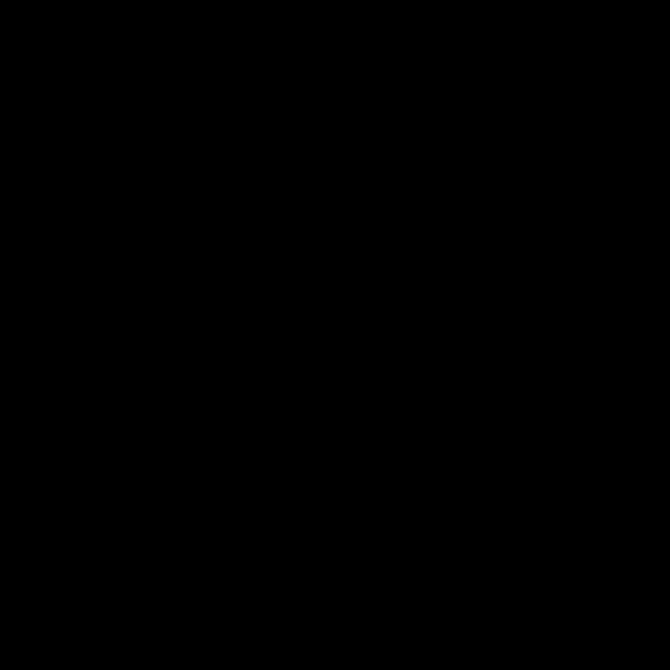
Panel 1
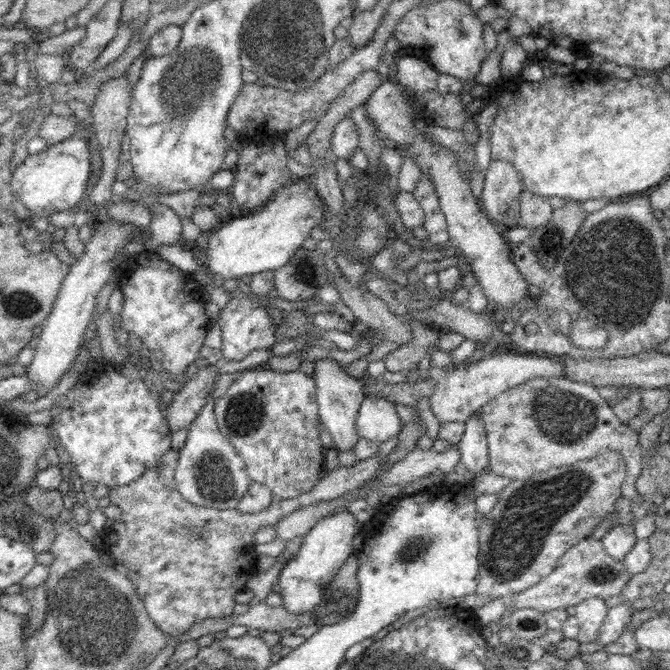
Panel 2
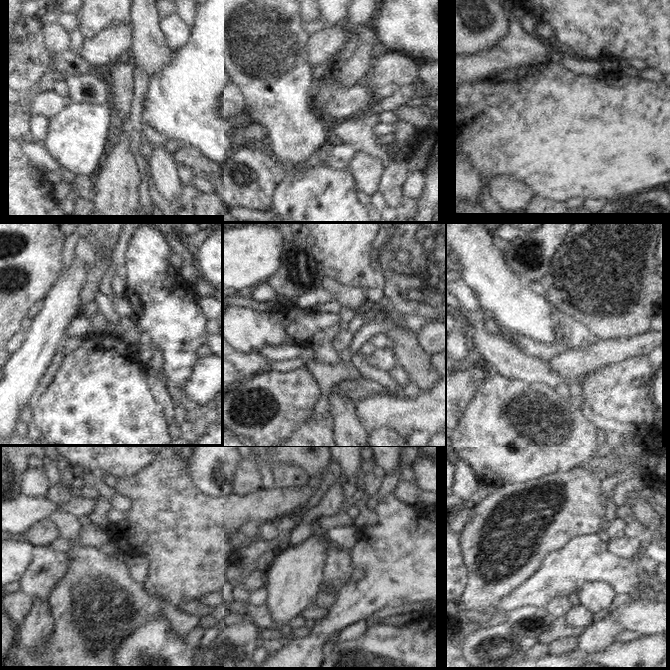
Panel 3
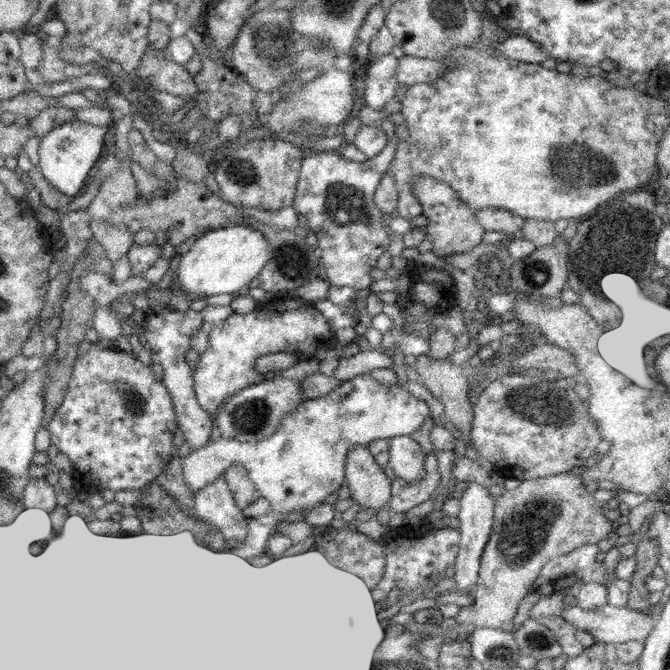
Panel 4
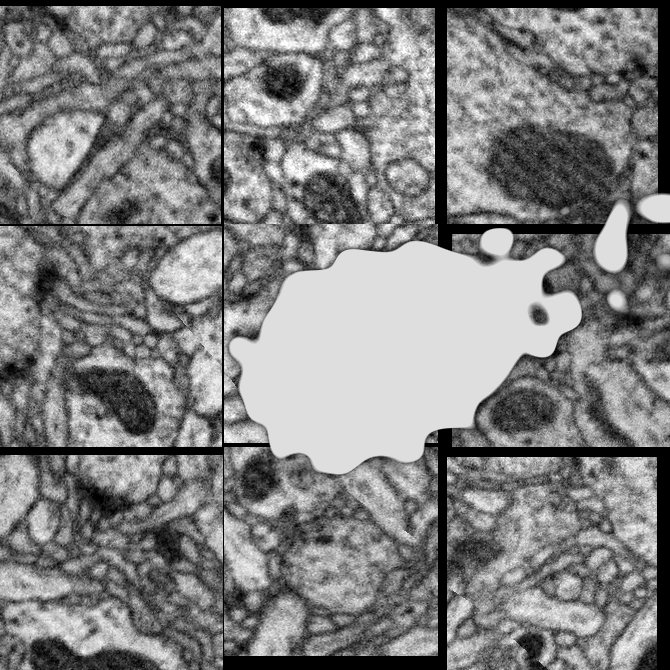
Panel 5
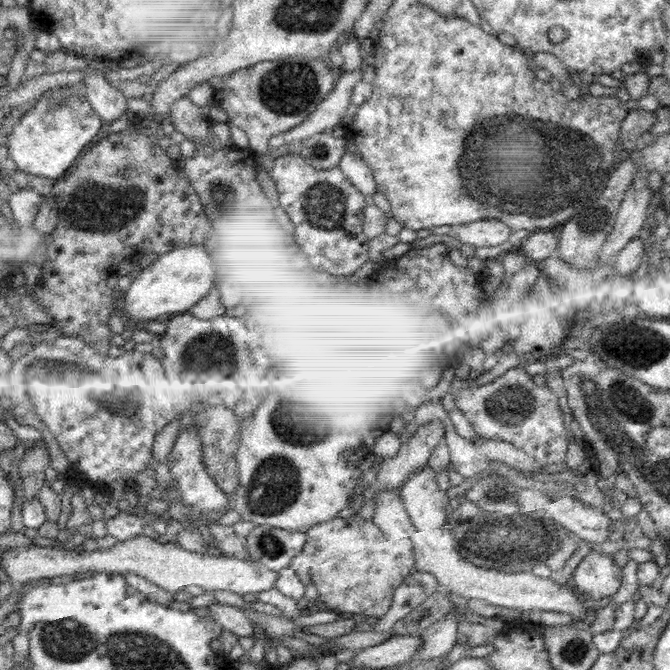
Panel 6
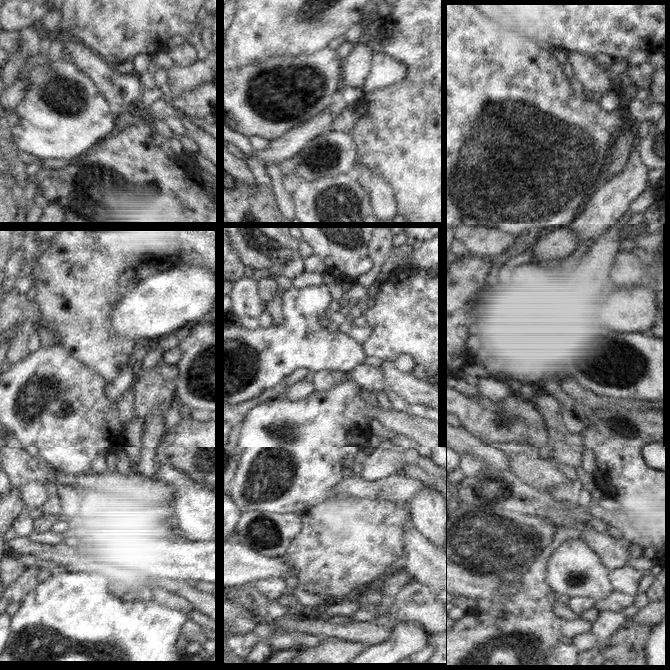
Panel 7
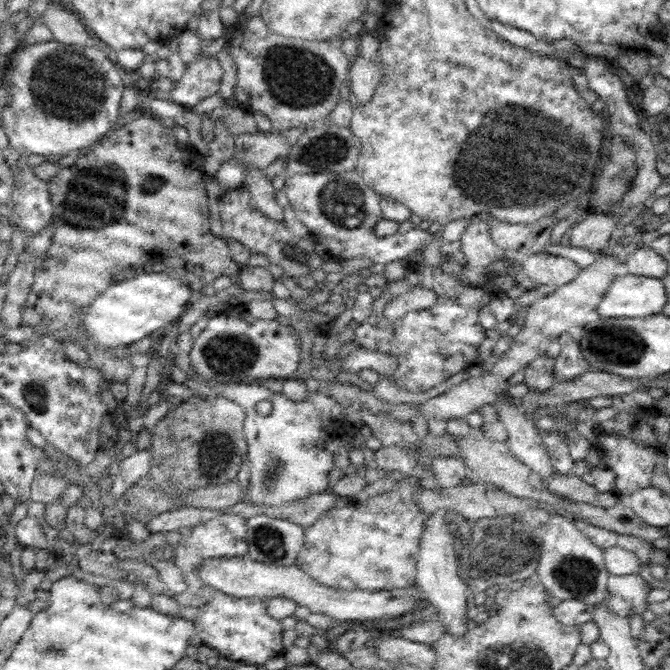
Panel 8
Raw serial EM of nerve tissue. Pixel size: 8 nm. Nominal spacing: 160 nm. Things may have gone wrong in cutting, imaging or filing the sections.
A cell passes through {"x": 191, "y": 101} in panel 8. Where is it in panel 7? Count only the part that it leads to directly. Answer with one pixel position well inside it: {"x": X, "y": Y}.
{"x": 198, "y": 103}

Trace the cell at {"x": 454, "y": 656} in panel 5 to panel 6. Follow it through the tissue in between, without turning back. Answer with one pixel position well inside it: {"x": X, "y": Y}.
{"x": 397, "y": 650}

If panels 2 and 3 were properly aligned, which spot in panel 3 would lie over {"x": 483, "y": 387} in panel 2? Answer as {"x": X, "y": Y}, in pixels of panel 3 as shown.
{"x": 467, "y": 395}

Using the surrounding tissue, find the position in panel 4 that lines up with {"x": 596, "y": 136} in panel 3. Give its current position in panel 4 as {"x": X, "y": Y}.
{"x": 574, "y": 140}

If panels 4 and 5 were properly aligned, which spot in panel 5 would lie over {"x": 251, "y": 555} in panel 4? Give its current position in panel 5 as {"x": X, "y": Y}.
{"x": 236, "y": 546}

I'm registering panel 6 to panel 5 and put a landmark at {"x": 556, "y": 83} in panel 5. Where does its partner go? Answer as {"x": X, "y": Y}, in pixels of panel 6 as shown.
{"x": 557, "y": 82}

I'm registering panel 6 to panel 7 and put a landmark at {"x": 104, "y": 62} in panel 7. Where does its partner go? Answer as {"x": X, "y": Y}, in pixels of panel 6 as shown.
{"x": 95, "y": 59}

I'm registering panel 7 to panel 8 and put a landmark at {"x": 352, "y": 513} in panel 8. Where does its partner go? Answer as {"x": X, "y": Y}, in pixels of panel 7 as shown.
{"x": 349, "y": 503}

